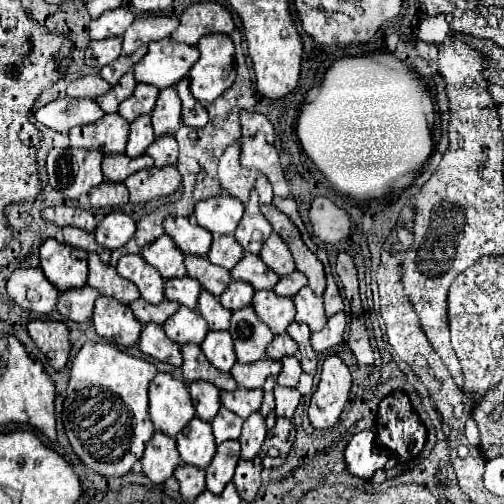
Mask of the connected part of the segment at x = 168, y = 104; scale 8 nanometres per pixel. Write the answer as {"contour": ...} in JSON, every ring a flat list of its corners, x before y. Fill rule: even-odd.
{"contour":[[175,87,161,89,155,109,151,113,155,137,159,135,173,135,181,125,181,101,177,97]]}

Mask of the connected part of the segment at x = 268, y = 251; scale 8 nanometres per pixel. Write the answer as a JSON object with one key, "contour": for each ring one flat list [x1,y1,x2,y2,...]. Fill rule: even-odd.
{"contour":[[271,233,271,237,265,241,261,253,259,253,261,261,275,271,279,277,287,277,289,273,295,271,295,263,293,257,287,249,287,245,281,241,281,237,277,233]]}

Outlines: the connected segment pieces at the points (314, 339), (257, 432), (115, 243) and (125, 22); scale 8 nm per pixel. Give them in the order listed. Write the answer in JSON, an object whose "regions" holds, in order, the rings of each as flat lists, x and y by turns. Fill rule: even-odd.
{"regions":[[[339,311,333,317,327,319,327,325,317,331,311,333,311,347,317,355,321,355,323,351,339,345,343,341,343,331,345,331,345,313]],[[255,411,255,413,249,415,249,417,245,419,245,423,243,423,243,431,241,431,241,437,239,437,241,457,243,457,243,459,253,459,255,455,259,455,265,435,267,435,265,421,263,421,263,417]],[[113,211,105,215,105,219,97,225,93,235,101,247,113,251,123,247,133,237,133,233,135,233,135,221,121,211]],[[113,9,105,15,101,15,99,19,93,19,89,25,89,37,91,39,109,39,109,37,117,37,123,35,125,29,133,23,135,15,129,9]]]}

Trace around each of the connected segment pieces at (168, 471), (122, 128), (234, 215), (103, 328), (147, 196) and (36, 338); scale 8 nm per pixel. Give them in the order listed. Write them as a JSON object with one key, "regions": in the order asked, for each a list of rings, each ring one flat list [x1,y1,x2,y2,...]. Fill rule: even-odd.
{"regions":[[[157,431,151,437,151,441,145,447,145,453,141,457,145,477,153,485,161,485,165,479,173,477,173,471,177,469,179,463,181,463,181,459,179,459,179,453,175,447,175,439]],[[105,115,101,121,69,131,73,149,99,149,103,155,123,153,129,135,129,123,119,115]],[[217,195,211,199,203,199,195,205,195,219,215,237,233,235,243,217,243,209,245,207,233,197]],[[99,297,95,301,93,323,97,335,117,347,133,347,139,341,141,323,131,313,129,305,123,305,109,297]],[[167,165,163,169,149,167,125,179,125,185,131,193,131,203,145,203,173,195,181,187,181,173,173,165]],[[31,321,27,325,27,331,33,343,39,347,39,351,47,357,47,363,55,371,61,371,67,363,71,349,67,341,69,329,59,321]]]}

